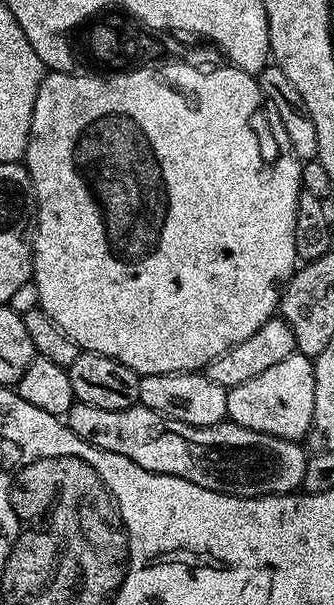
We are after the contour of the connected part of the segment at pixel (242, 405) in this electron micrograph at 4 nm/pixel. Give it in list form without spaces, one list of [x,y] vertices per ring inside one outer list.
[[[299,350],[290,358],[282,358],[262,374],[242,382],[242,386],[228,389],[227,419],[233,424],[258,430],[262,434],[277,436],[283,440],[303,441],[312,428],[314,418],[314,370],[313,357],[303,356]]]

